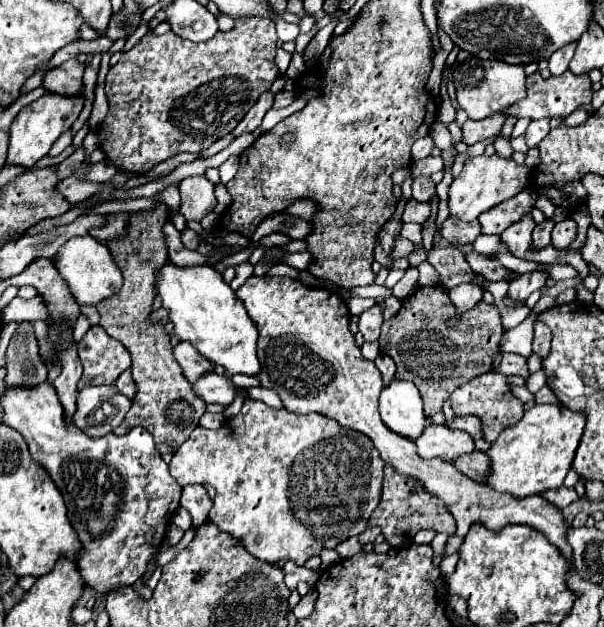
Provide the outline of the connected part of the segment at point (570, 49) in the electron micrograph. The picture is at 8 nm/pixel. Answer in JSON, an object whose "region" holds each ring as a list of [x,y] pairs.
{"region":[[[576,44],[564,46],[564,50],[556,50],[552,54],[552,58],[548,60],[548,70],[552,72],[552,76],[560,76],[560,74],[564,74],[568,70],[568,64],[570,64],[570,58],[574,54],[574,48],[576,48]]]}

